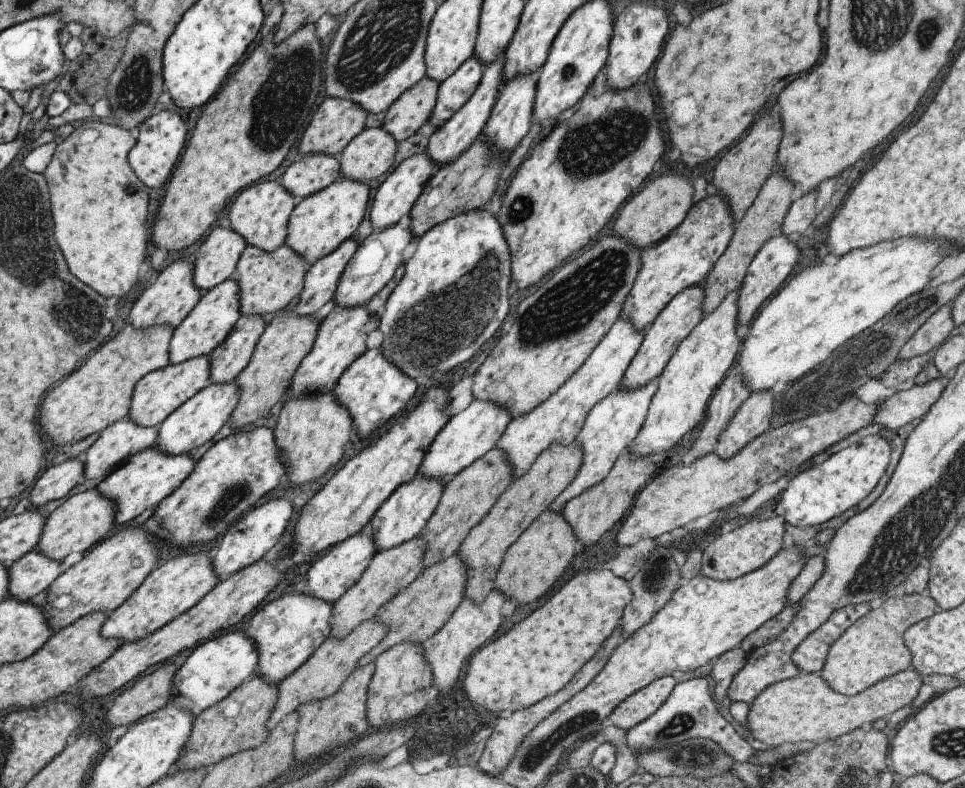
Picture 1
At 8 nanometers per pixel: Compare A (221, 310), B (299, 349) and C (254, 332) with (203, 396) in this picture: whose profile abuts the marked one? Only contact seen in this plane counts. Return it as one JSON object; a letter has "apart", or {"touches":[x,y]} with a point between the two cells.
{"A":"apart","B":{"touches":[236,400]},"C":{"touches":[223,381]}}

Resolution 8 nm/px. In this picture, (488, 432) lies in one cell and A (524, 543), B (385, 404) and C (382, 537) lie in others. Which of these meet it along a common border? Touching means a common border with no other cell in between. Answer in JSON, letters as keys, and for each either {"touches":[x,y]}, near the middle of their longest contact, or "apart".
{"A":"apart","B":"apart","C":{"touches":[430,477]}}

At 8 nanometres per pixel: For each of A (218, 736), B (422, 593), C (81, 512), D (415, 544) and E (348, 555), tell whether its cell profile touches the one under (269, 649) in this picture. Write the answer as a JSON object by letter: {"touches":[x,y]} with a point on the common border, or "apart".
{"A":{"touches":[265,681]},"B":"apart","C":"apart","D":{"touches":[330,619]},"E":{"touches":[316,597]}}

